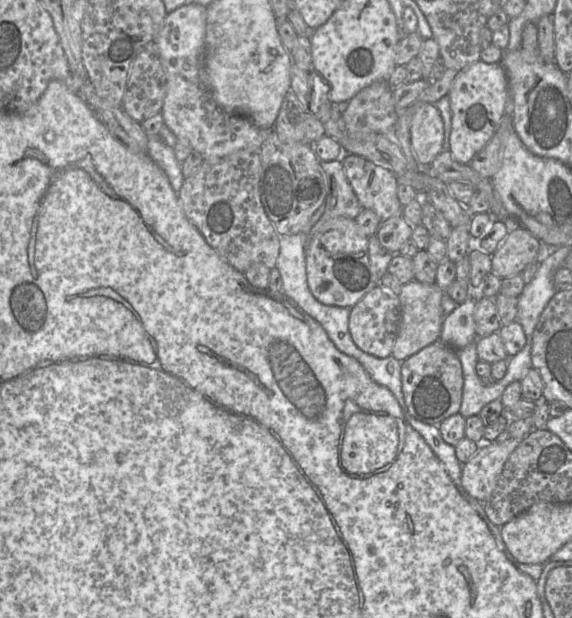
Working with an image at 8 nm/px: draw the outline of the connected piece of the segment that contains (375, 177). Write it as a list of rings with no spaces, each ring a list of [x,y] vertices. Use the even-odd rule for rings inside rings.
[[[351,153],[344,157],[342,164],[346,177],[363,208],[375,211],[381,222],[394,216],[403,215],[403,205],[398,198],[398,178],[393,172]]]

